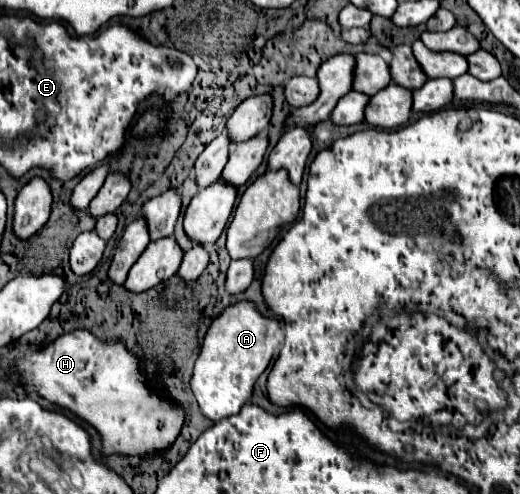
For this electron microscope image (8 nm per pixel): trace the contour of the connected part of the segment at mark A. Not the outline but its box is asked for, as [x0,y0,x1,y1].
[191,302,283,422]

